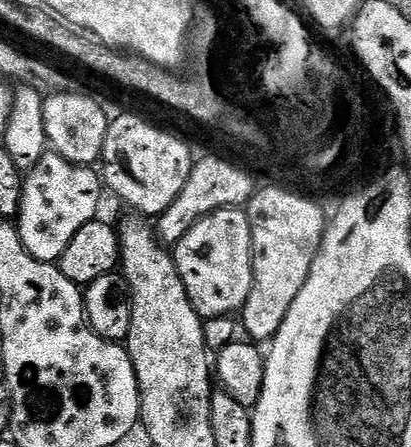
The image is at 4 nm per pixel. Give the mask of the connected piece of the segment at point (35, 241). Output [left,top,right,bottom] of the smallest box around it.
[17,152,105,263]

